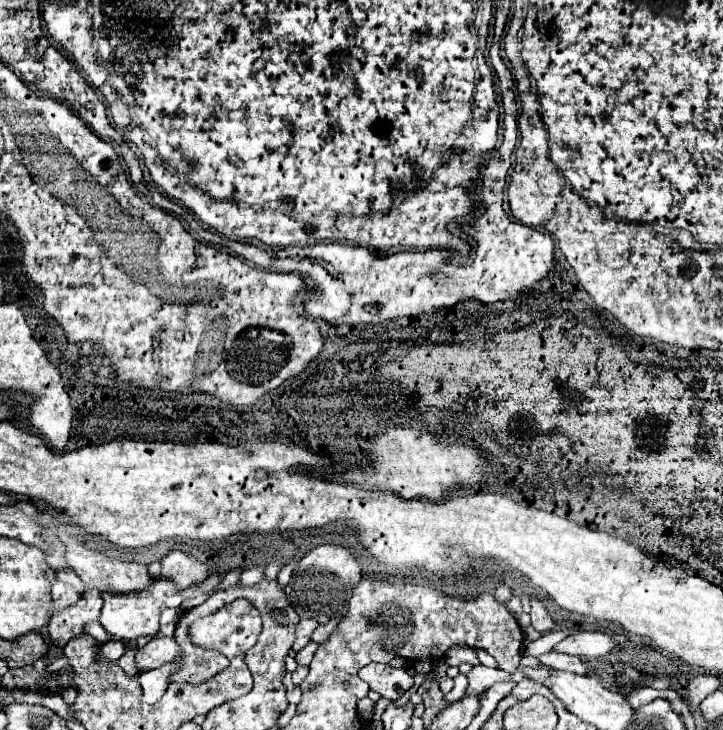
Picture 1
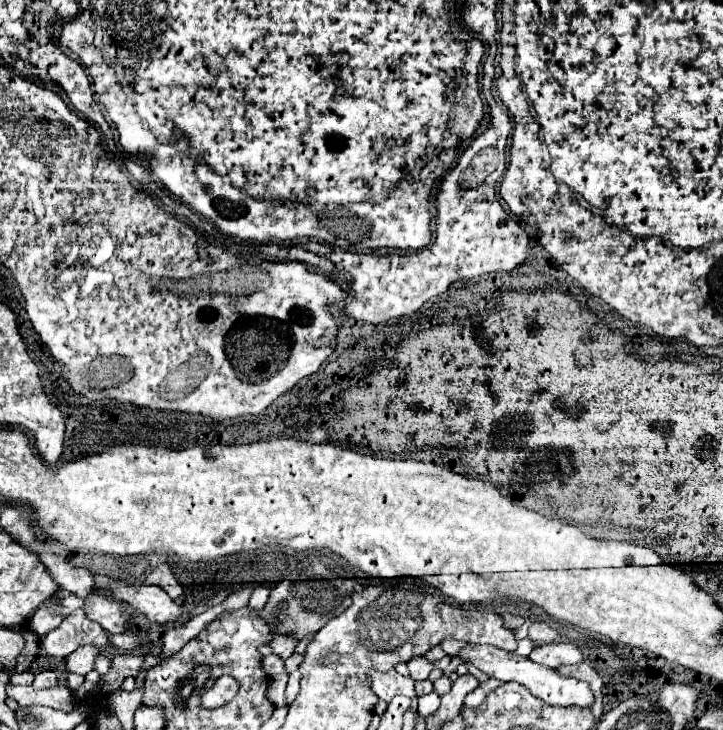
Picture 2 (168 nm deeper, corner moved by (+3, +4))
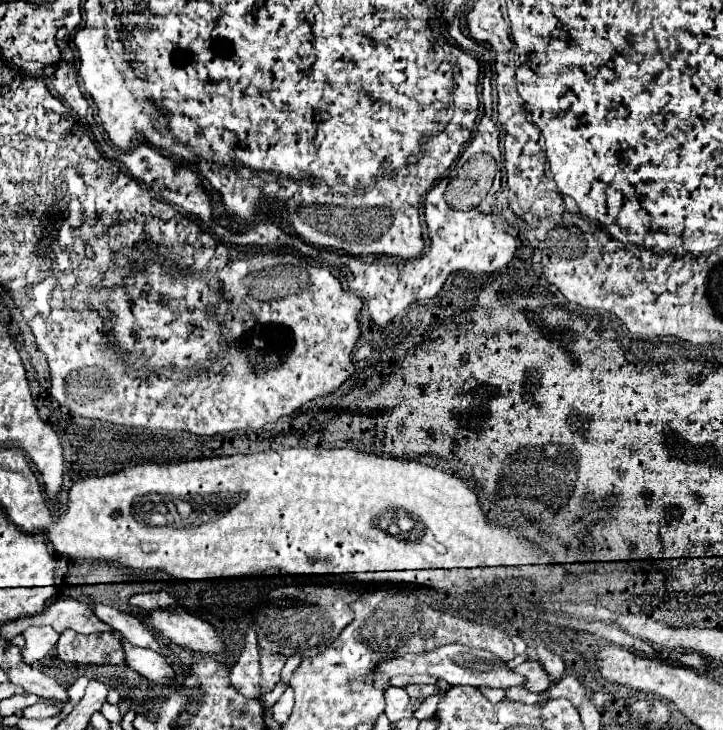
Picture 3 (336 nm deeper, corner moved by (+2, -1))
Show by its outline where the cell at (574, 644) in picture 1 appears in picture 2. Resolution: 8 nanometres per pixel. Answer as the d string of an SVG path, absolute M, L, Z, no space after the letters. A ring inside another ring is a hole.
M563 642L563 644L547 644L547 646L537 646L533 652L527 656L529 660L557 670L563 664L577 664L583 660L583 652L579 646Z

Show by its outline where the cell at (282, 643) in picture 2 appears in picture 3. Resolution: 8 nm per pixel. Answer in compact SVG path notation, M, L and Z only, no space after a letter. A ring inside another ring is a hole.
M264 653L260 657L260 665L262 665L262 681L260 681L260 687L262 687L262 693L274 689L276 681L280 679L280 671L282 671L284 663L286 663L286 657L284 655Z

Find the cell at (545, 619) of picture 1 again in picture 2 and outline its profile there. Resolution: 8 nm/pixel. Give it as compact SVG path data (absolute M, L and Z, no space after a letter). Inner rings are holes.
M535 622L529 626L529 638L539 646L539 644L551 644L557 640L557 632L549 628L545 622Z

